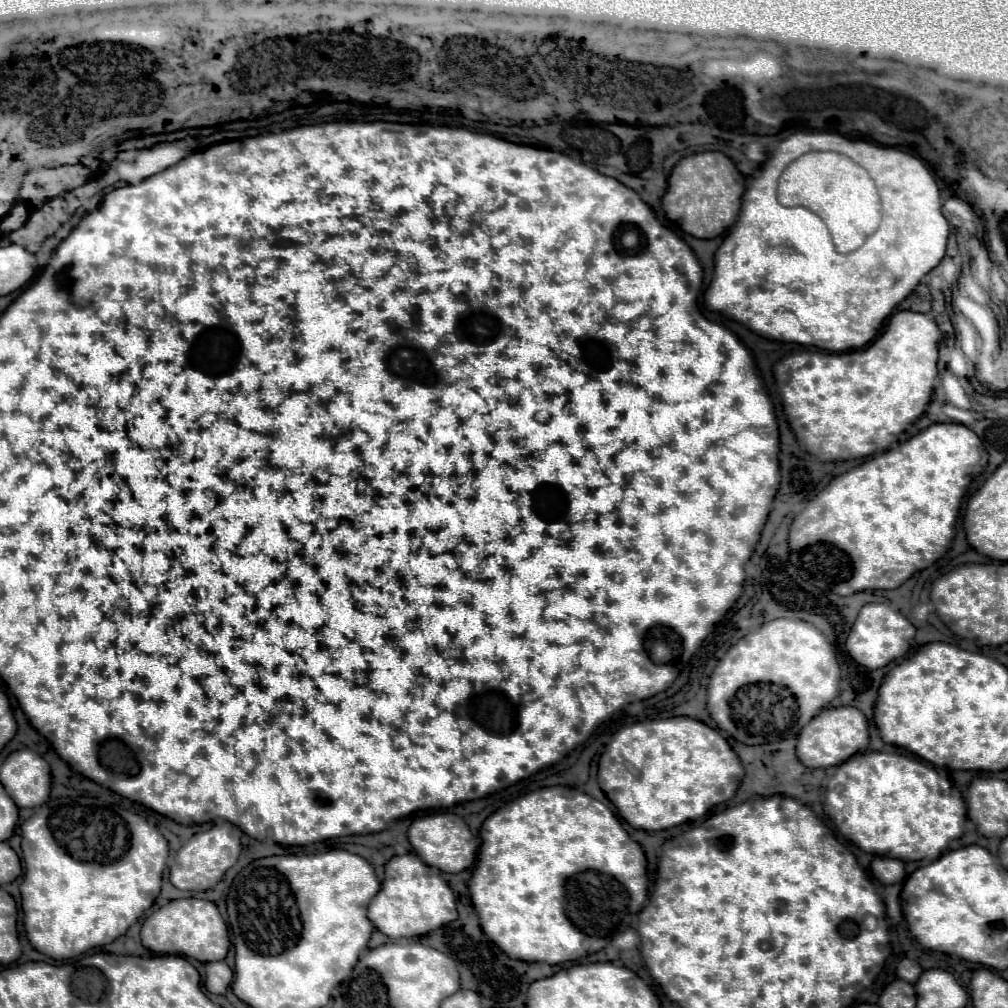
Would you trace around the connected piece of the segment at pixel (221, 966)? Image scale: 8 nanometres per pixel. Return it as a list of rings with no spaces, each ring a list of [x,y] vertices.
[[[225,961],[207,963],[205,971],[207,971],[207,979],[205,979],[207,991],[223,995],[229,989],[231,981],[233,981],[233,971],[229,969],[229,965]]]

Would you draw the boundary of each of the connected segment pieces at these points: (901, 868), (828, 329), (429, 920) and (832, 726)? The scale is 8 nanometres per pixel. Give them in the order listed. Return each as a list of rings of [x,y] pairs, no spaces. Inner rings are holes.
[[[875,857],[871,861],[871,873],[885,885],[905,881],[905,863],[889,857]]]
[[[799,131],[777,145],[771,157],[763,163],[759,175],[745,191],[739,219],[715,253],[715,271],[705,291],[705,305],[711,311],[731,315],[735,321],[747,325],[757,335],[773,341],[811,345],[827,351],[863,349],[875,339],[877,331],[891,315],[891,311],[919,285],[921,277],[927,275],[933,267],[937,267],[937,263],[945,255],[947,237],[949,223],[941,213],[939,187],[927,167],[917,157],[895,147],[875,145],[867,139],[851,139],[827,131]],[[809,151],[835,151],[851,157],[869,171],[879,189],[883,207],[881,225],[857,251],[837,253],[829,237],[827,225],[819,215],[805,207],[783,207],[777,201],[777,181],[783,169]]]
[[[415,853],[395,855],[385,865],[381,891],[369,903],[369,921],[391,939],[427,935],[457,919],[457,905],[451,887],[443,881],[441,871],[425,865]]]
[[[829,707],[823,709],[805,729],[799,733],[797,741],[797,757],[805,767],[831,767],[839,765],[845,759],[853,757],[859,751],[865,751],[869,745],[869,727],[865,715],[857,707]]]

